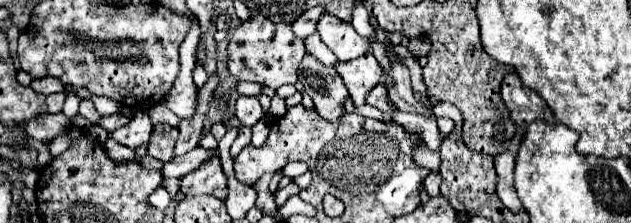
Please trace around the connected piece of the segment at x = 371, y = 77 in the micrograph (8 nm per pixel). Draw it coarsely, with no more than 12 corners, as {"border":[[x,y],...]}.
{"border":[[371,52],[335,68],[357,108],[383,74]]}

